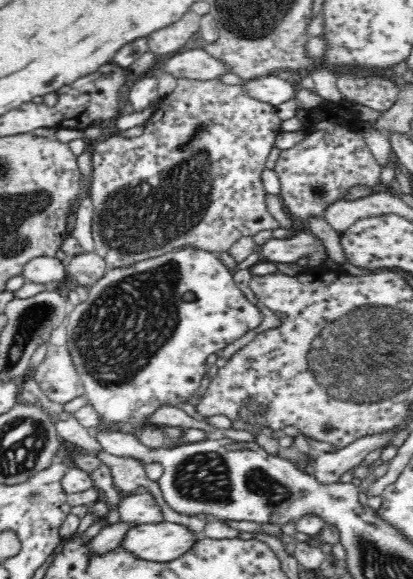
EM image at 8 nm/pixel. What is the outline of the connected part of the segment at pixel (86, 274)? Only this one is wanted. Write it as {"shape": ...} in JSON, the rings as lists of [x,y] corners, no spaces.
{"shape":[[[84,251],[82,254],[77,255],[69,260],[65,270],[81,286],[86,288],[98,282],[106,274],[107,269],[110,268],[95,252]]]}

